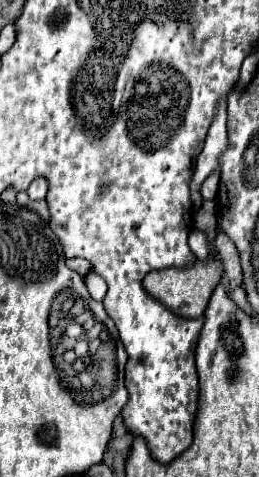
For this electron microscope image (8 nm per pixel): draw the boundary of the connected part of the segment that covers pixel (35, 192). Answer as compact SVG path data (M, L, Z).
M35 179L35 181L29 185L27 195L29 195L31 199L45 199L45 195L47 195L47 181L45 181L45 179Z

